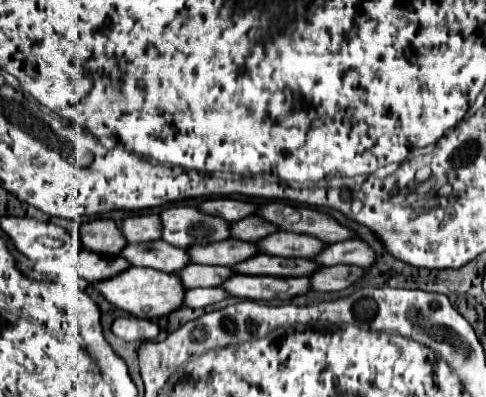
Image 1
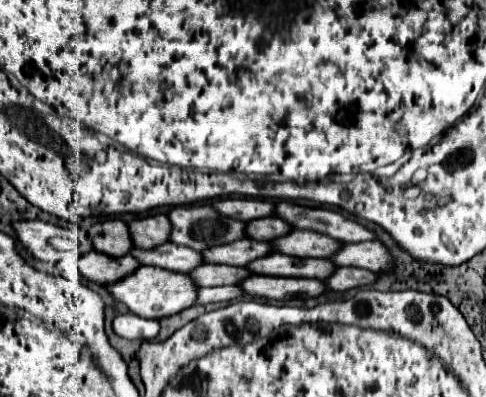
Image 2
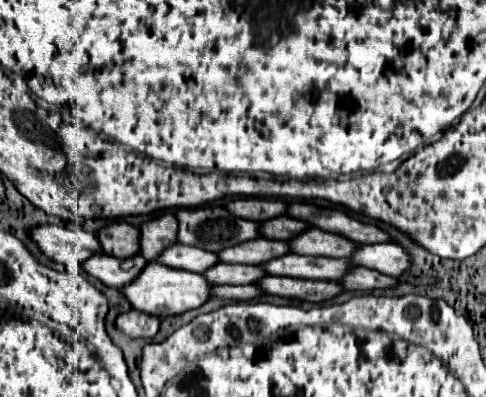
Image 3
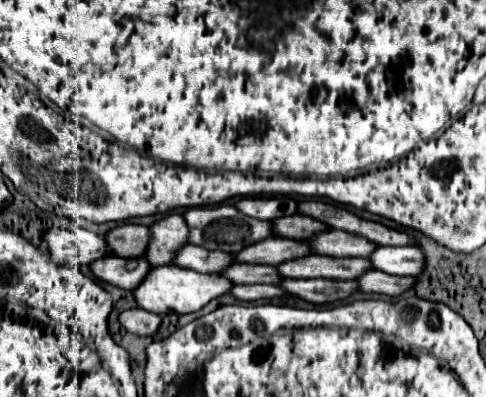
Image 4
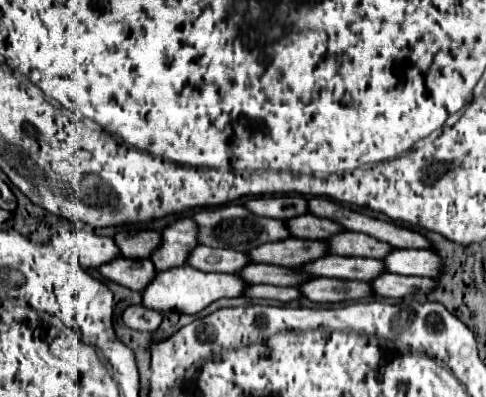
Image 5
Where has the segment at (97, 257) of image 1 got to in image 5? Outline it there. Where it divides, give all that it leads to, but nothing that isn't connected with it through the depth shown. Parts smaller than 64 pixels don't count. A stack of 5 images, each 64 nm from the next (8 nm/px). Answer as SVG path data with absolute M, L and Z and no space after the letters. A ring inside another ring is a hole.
M120 256L100 266L100 274L108 280L114 280L120 286L126 286L136 292L144 292L146 286L154 280L156 268L152 260L132 260L132 258Z

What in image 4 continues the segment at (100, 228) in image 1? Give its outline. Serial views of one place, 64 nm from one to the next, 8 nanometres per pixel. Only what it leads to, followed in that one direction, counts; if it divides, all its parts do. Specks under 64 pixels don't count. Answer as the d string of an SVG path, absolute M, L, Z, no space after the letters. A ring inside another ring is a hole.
M124 224L106 234L112 252L120 258L140 258L144 256L150 240L150 230L146 226Z

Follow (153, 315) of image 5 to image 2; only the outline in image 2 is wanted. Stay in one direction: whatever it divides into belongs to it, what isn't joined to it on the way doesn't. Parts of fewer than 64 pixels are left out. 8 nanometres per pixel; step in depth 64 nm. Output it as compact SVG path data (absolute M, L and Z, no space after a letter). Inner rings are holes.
M132 312L114 318L114 332L126 340L152 340L158 336L158 320L146 320Z

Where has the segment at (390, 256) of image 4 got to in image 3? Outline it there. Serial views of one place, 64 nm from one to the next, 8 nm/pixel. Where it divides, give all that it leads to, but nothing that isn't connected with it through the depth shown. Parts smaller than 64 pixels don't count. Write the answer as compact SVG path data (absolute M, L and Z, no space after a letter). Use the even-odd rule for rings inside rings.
M364 244L354 254L352 260L358 266L366 266L378 270L382 274L398 278L400 274L408 272L412 266L412 256L398 244Z

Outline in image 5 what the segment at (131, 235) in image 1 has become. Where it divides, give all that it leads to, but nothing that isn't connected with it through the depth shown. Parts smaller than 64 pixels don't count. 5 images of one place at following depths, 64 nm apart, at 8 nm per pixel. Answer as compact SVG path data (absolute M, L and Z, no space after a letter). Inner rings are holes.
M180 218L162 232L162 244L152 254L158 272L178 268L186 262L188 254L198 246L198 226L192 218Z

